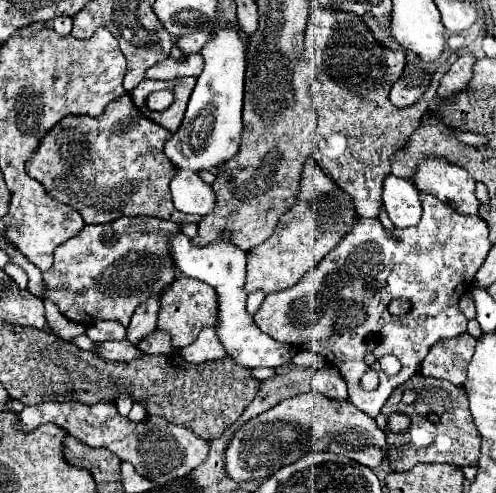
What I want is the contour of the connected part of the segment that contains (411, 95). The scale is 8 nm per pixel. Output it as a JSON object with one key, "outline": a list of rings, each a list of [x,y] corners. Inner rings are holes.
{"outline":[[[414,62],[406,64],[402,76],[394,82],[394,86],[390,90],[392,104],[400,106],[400,108],[416,104],[422,98],[422,94],[428,90],[430,80],[432,80],[432,76],[428,70],[420,70],[420,66]]]}

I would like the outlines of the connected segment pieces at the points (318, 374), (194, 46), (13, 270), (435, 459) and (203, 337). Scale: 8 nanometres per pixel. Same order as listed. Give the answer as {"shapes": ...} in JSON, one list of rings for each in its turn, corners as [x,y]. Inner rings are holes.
{"shapes":[[[[326,366],[326,368],[320,368],[314,372],[312,388],[330,400],[336,400],[336,402],[348,400],[346,382],[340,378],[340,374],[336,374],[336,370],[332,366]]],[[[194,32],[194,34],[180,36],[176,40],[176,44],[184,54],[194,54],[194,52],[200,52],[204,42],[208,42],[208,36],[212,36],[212,34],[210,32]]],[[[6,264],[6,266],[4,266],[4,272],[18,284],[20,290],[26,290],[28,276],[26,276],[26,272],[24,272],[20,266],[16,266],[16,264]]],[[[414,374],[408,382],[398,386],[388,402],[382,406],[380,414],[376,416],[376,424],[380,430],[386,428],[386,420],[392,412],[402,412],[410,416],[412,424],[406,434],[392,434],[388,432],[388,464],[394,472],[406,472],[414,466],[414,462],[432,462],[432,464],[456,464],[456,466],[478,466],[480,458],[480,432],[476,430],[468,400],[462,386],[454,386],[448,380],[436,380],[436,378],[424,378],[422,374]],[[406,390],[416,392],[416,400],[412,404],[402,402],[402,394]],[[428,414],[438,414],[440,422],[430,422]]],[[[214,326],[212,328],[204,328],[190,346],[180,350],[180,354],[182,354],[182,358],[186,362],[194,362],[194,364],[224,358],[224,352],[220,350],[220,342],[216,342]]]]}

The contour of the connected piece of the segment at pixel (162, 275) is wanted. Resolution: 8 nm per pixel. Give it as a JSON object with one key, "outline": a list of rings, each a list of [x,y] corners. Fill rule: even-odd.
{"outline":[[[124,216],[112,224],[84,226],[78,236],[66,240],[54,250],[54,264],[48,272],[42,274],[42,282],[46,288],[44,300],[54,302],[60,308],[60,312],[66,314],[66,318],[80,322],[84,326],[90,326],[92,322],[100,320],[116,320],[122,326],[128,326],[132,312],[146,298],[150,298],[150,294],[158,294],[176,280],[178,270],[172,266],[172,260],[164,250],[164,234],[172,236],[176,232],[180,232],[176,222],[148,216],[136,216],[136,218]]]}

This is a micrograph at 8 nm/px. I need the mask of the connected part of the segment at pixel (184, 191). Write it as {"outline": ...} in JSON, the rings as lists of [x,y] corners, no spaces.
{"outline":[[[176,170],[170,180],[170,194],[174,208],[184,214],[204,216],[214,206],[214,194],[210,184],[202,182],[192,170]]]}

